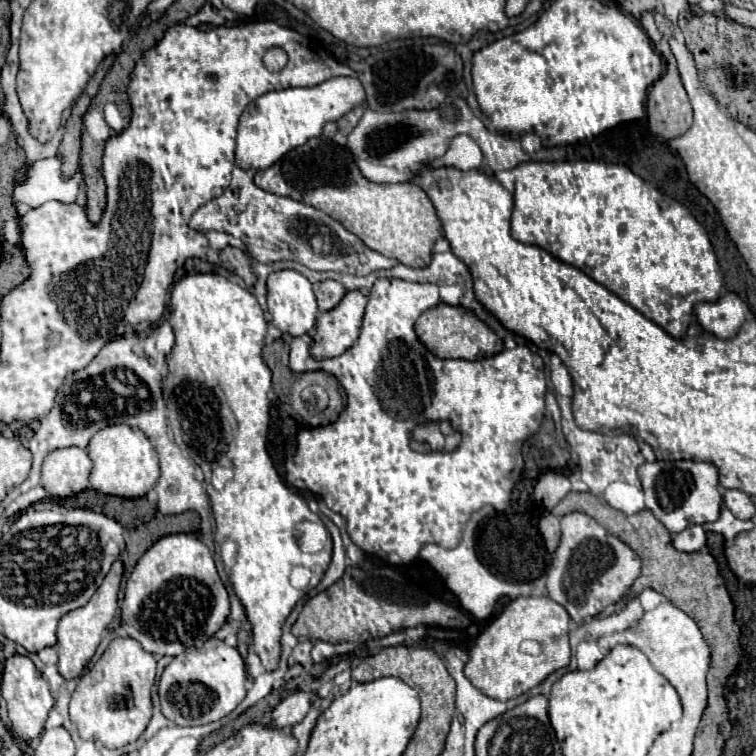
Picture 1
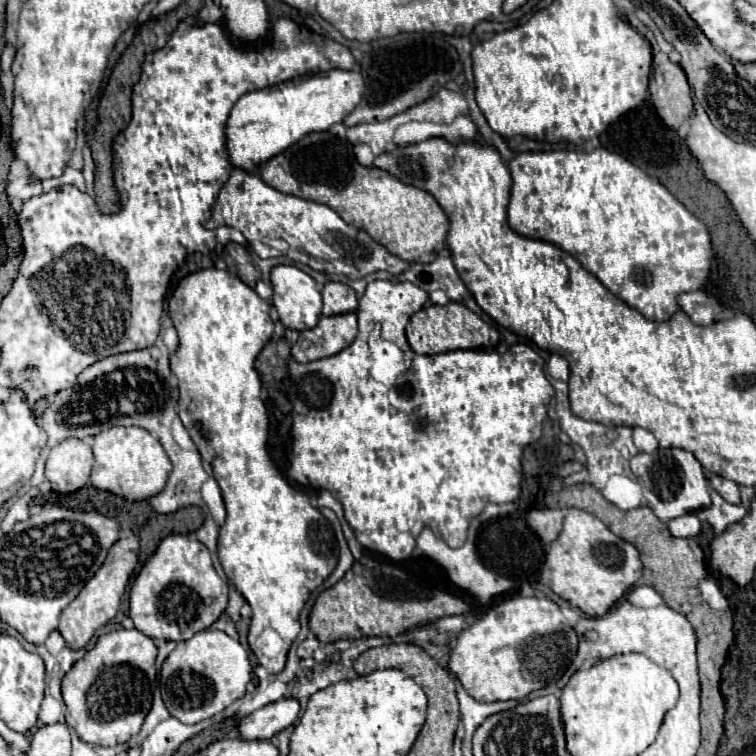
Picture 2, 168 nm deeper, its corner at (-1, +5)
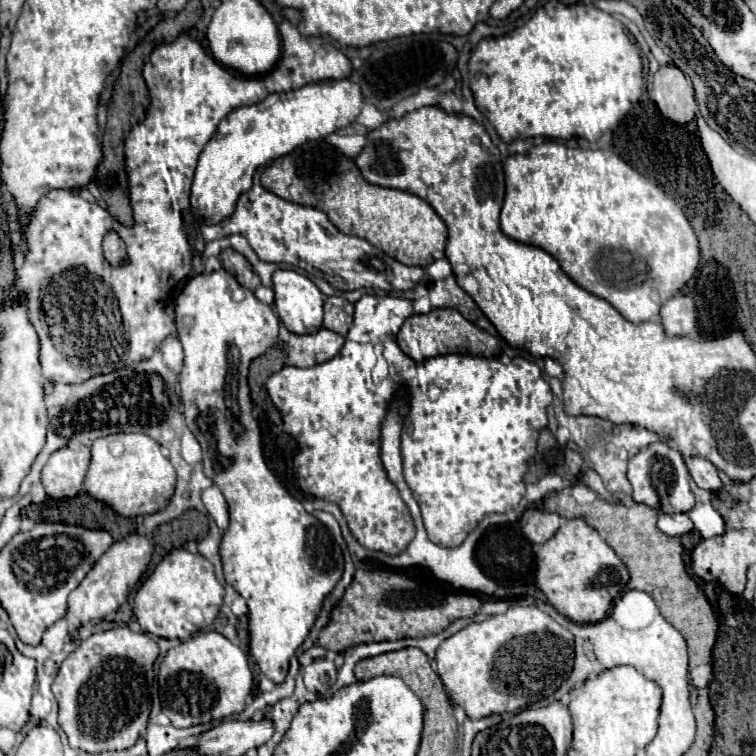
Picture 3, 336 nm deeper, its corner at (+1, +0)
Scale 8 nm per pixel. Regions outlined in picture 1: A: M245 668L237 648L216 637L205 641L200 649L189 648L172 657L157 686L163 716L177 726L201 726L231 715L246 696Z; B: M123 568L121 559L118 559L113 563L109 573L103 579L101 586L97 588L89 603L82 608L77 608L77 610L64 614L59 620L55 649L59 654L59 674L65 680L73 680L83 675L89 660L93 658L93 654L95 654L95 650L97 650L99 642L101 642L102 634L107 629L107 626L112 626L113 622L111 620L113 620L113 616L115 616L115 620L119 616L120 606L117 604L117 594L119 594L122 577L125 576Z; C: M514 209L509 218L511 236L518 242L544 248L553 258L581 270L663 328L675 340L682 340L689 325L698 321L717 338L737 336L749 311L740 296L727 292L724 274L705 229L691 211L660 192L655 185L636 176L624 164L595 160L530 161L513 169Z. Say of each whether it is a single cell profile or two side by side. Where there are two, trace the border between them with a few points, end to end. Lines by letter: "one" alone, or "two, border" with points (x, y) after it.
A: one
B: one
C: two, border (723, 291), (714, 302), (700, 302), (694, 307), (697, 320)

